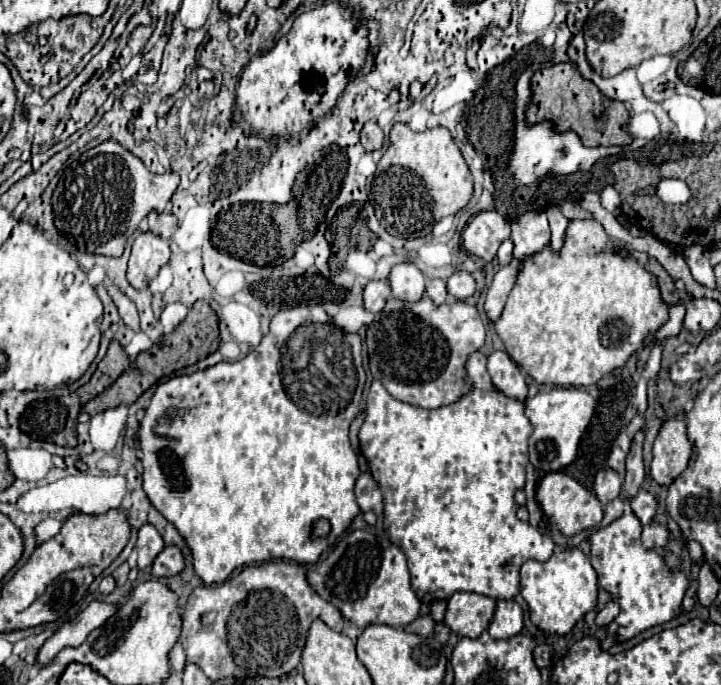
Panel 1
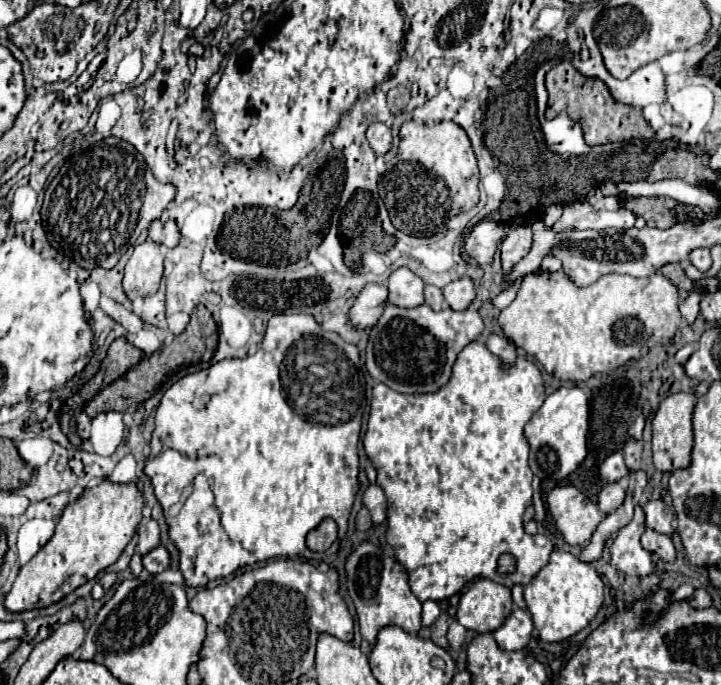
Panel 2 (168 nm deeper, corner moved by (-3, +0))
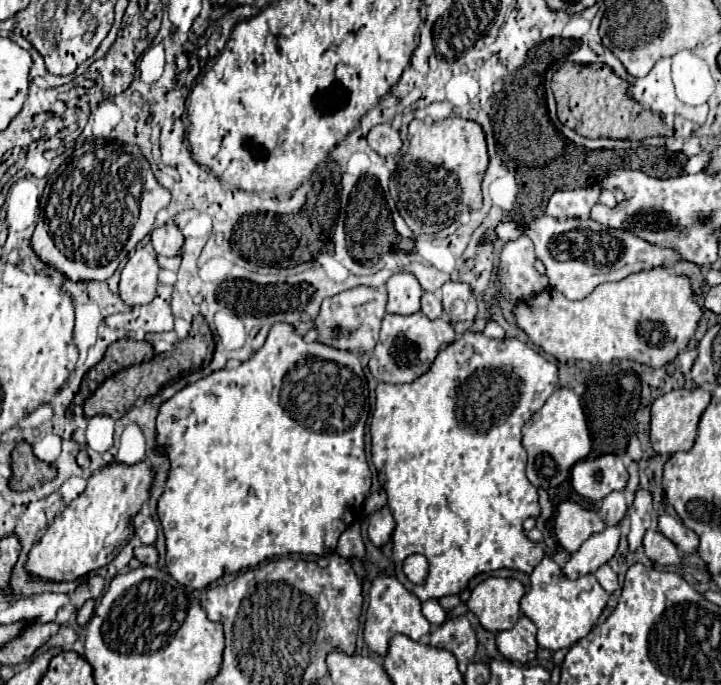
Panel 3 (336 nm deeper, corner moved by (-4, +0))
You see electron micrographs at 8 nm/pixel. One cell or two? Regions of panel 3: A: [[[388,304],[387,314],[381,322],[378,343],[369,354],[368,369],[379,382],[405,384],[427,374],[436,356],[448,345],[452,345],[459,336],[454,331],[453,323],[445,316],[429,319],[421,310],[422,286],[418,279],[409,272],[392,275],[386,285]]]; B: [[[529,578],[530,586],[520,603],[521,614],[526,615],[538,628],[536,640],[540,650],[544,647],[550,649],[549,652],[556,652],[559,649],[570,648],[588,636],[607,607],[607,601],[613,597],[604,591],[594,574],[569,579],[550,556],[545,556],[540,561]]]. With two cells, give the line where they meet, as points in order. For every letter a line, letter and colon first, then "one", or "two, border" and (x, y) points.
A: two, border (420, 310), (410, 314), (387, 313)
B: one

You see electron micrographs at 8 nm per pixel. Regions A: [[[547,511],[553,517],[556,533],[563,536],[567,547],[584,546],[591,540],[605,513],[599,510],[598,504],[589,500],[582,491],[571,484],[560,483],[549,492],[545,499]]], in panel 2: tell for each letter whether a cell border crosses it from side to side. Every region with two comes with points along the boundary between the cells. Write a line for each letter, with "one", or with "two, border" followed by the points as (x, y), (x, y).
A: one

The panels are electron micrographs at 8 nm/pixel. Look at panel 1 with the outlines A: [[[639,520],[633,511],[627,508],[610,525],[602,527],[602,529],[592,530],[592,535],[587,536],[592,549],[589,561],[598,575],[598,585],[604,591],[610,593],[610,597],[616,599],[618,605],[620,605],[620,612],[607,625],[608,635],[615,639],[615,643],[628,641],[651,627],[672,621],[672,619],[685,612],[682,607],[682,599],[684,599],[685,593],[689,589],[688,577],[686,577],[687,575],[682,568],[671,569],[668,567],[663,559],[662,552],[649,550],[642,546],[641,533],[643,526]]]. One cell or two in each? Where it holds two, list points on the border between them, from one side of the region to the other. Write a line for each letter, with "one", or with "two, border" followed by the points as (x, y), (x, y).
A: one

